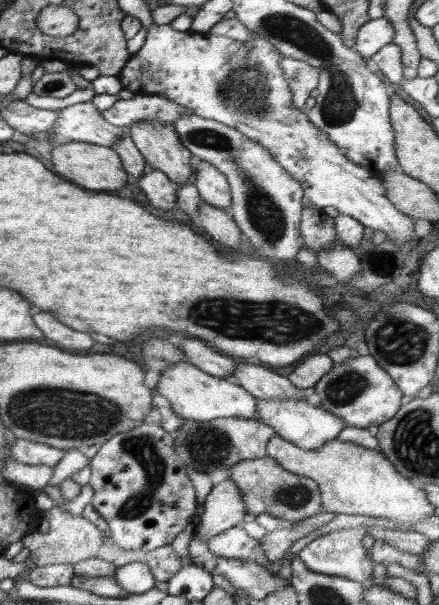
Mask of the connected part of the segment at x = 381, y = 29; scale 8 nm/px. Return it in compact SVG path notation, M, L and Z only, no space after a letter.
M387 18L369 19L359 28L353 48L363 57L373 56L386 44L393 42L394 31Z

